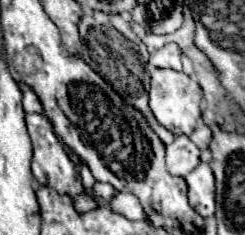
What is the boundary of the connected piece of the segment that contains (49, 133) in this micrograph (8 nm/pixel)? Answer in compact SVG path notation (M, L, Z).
M27 114L27 130L31 134L31 140L33 140L33 176L37 182L53 188L55 192L59 194L67 194L73 198L73 206L79 214L85 214L85 212L91 212L99 206L99 202L89 196L75 172L75 164L71 162L71 158L67 156L63 144L57 140L57 136L53 134L53 128L49 124L49 120L43 116L43 114Z

